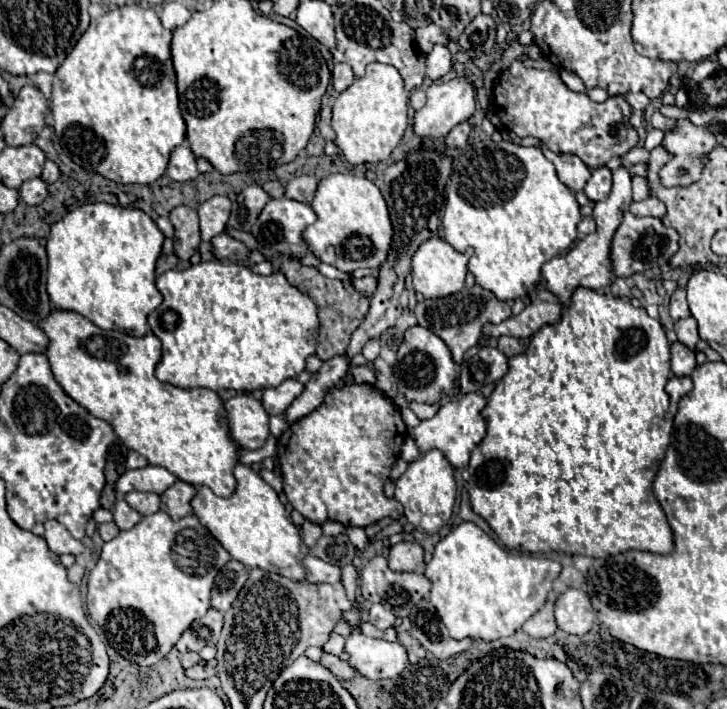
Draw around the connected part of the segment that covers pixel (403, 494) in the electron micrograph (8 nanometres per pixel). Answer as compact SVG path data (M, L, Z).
M437 448L425 452L417 460L409 462L405 474L395 484L395 498L403 504L405 518L421 532L425 532L421 528L423 516L437 516L443 520L443 524L451 518L453 506L455 506L455 496L457 496L457 484L455 484L455 476L453 476L453 466L445 458L445 454Z

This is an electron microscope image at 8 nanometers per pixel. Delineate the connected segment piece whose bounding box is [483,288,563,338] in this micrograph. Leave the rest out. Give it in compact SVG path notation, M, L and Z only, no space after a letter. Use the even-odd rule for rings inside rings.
M539 288L531 304L525 306L521 314L511 316L501 324L487 324L483 334L493 336L493 338L499 338L503 334L515 336L515 338L531 338L533 334L537 334L539 328L547 324L557 324L561 310L563 306L559 298L553 292Z

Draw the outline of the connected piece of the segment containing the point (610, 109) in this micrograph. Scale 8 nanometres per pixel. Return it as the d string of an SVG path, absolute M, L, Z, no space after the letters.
M519 58L513 60L513 64L505 72L499 74L497 86L493 88L493 108L499 114L499 118L505 124L505 128L513 130L519 138L533 136L533 138L541 140L551 152L557 152L557 154L575 154L591 170L605 166L613 156L619 156L619 158L625 156L639 142L637 130L633 126L629 126L631 106L621 96L611 96L603 104L591 102L587 94L571 92L563 84L563 80L559 78L559 74L549 72L549 70L527 68Z

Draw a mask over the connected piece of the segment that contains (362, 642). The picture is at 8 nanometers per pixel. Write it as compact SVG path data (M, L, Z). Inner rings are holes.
M359 632L347 636L345 650L351 656L351 666L371 680L397 678L409 664L407 650L399 642L367 638Z

